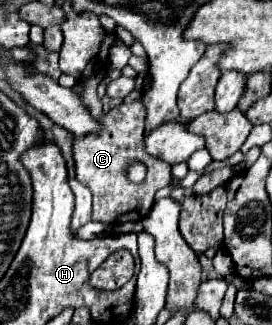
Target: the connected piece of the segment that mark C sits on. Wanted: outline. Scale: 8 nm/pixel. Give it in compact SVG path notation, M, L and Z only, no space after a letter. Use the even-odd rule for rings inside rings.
M104 72L92 74L84 83L86 91L82 93L82 101L88 105L94 117L102 121L100 133L90 133L86 137L74 139L74 161L76 161L76 179L84 183L92 195L92 219L102 223L118 223L118 221L138 221L148 215L148 211L154 205L154 193L168 185L170 181L170 165L166 161L160 161L158 157L148 157L144 153L144 107L140 101L140 91L132 91L130 97L126 97L118 107L112 109L110 115L102 115L100 111L100 99L96 95L96 87L104 78ZM138 159L148 165L148 175L142 183L130 183L124 177L124 167L128 161Z

